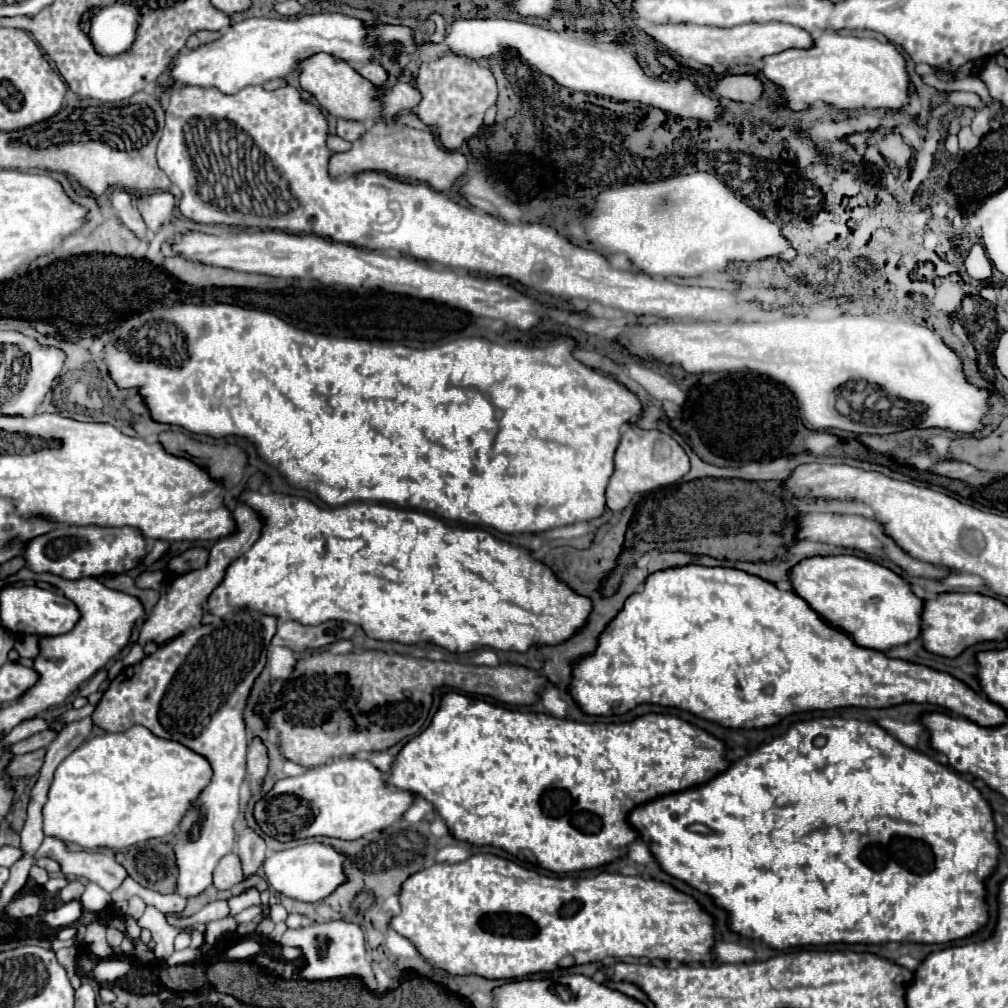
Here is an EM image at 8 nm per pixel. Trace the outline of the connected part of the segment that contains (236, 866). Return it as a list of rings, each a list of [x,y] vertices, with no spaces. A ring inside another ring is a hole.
[[[231,852],[219,860],[219,866],[215,868],[215,874],[213,874],[213,886],[219,890],[227,890],[237,882],[241,882],[243,878],[245,874],[243,874],[241,858],[235,852]]]

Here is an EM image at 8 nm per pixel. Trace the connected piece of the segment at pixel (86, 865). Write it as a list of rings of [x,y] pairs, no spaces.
[[[45,836],[41,848],[35,854],[35,858],[41,856],[57,860],[65,876],[91,880],[107,892],[113,892],[127,876],[125,868],[113,856],[107,856],[103,852],[85,852],[85,850],[71,852],[65,842],[59,842],[59,838],[51,836]]]

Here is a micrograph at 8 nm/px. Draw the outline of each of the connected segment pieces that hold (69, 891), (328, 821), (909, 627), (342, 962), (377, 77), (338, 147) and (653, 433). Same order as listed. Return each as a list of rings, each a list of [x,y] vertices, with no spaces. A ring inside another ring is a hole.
[[[73,880],[73,882],[69,882],[61,892],[59,892],[59,896],[61,896],[61,900],[63,902],[71,902],[71,900],[79,900],[79,896],[83,894],[83,884],[79,882],[79,880]]]
[[[343,758],[311,768],[301,776],[275,782],[273,790],[255,804],[255,820],[265,834],[271,834],[281,842],[311,836],[355,840],[401,820],[411,804],[413,794],[387,784],[387,774],[369,760]]]
[[[813,556],[803,562],[799,562],[791,572],[793,590],[809,602],[809,606],[821,614],[823,620],[827,620],[831,626],[845,630],[851,634],[851,638],[865,648],[873,650],[893,650],[899,646],[909,644],[911,640],[919,638],[919,610],[923,610],[923,598],[919,598],[911,584],[903,580],[893,570],[865,558],[857,556]]]
[[[331,920],[323,924],[311,924],[301,928],[289,928],[281,944],[291,948],[301,948],[301,958],[305,960],[305,966],[299,968],[299,976],[305,980],[333,980],[333,978],[345,978],[345,976],[357,976],[361,978],[369,990],[377,990],[377,982],[371,970],[371,962],[367,958],[363,930],[359,924],[345,922],[345,920]]]
[[[379,62],[363,64],[363,68],[359,68],[359,74],[369,82],[375,82],[375,86],[389,86],[389,76]]]
[[[331,134],[331,136],[327,138],[327,146],[329,146],[333,152],[349,152],[353,144],[351,144],[351,142],[343,142],[343,138]]]
[[[627,424],[621,432],[621,444],[615,452],[615,474],[607,486],[607,508],[613,512],[625,510],[635,494],[645,494],[661,486],[677,484],[691,470],[687,452],[661,430],[643,430],[641,426]]]

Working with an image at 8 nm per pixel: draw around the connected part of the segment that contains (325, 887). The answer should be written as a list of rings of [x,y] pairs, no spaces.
[[[307,842],[295,848],[287,848],[287,850],[277,852],[268,850],[263,870],[265,870],[269,886],[275,892],[287,898],[295,898],[295,900],[313,904],[313,902],[321,902],[329,898],[343,882],[347,882],[345,860],[347,856],[329,844]]]

